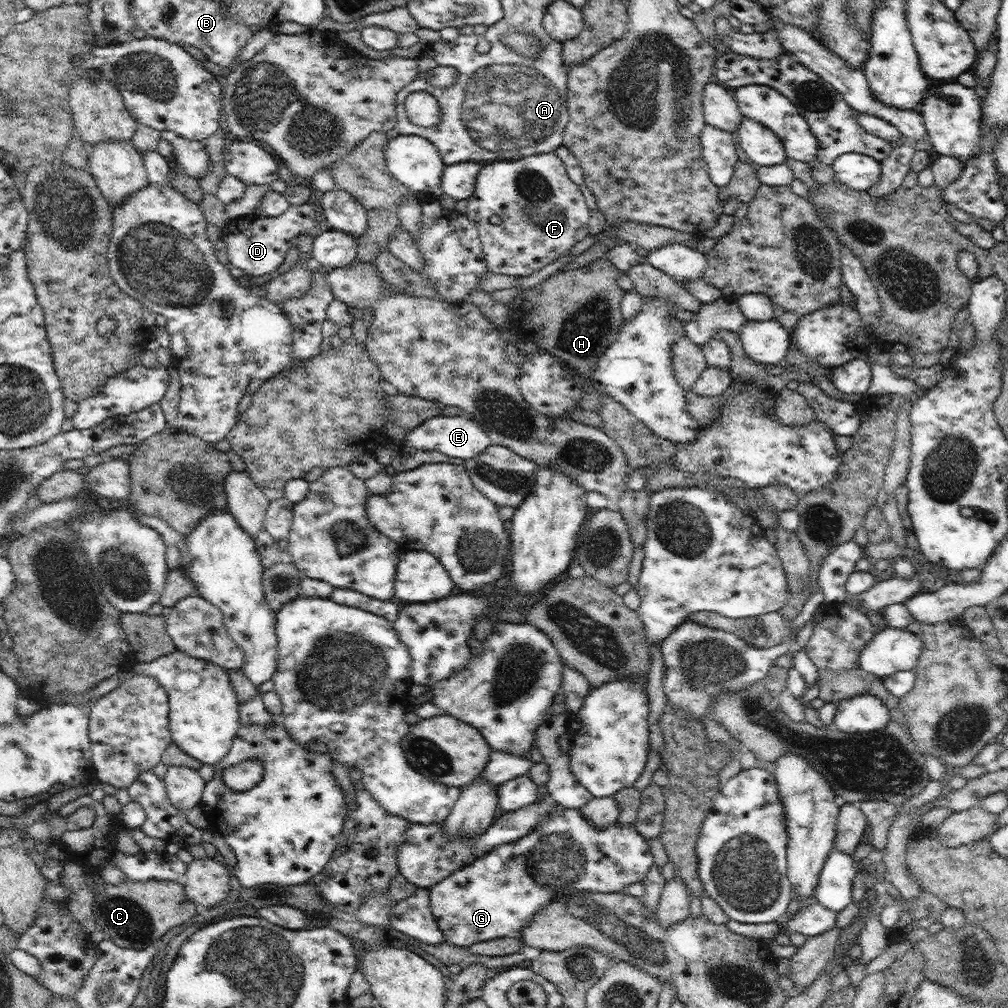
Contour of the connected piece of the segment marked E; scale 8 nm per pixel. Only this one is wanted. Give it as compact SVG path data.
M438 414L408 431L405 438L398 444L408 445L419 451L437 450L448 458L459 458L466 461L482 454L481 452L484 452L491 445L491 438L477 422L474 422L467 415L446 416Z

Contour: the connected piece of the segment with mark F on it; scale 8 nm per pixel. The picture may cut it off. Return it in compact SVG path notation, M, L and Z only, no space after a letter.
M555 153L483 165L464 214L474 223L491 272L523 277L544 268L582 242L588 234L590 208Z

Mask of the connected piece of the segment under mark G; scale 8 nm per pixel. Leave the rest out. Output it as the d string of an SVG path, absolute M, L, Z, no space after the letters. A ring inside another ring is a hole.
M558 806L558 810L552 812L528 836L488 851L457 873L447 876L439 885L430 887L429 903L444 942L469 948L472 944L502 936L519 937L521 930L531 924L535 914L554 902L556 896L574 894L580 890L623 894L630 884L644 883L654 864L648 840L632 826L615 823L600 830L582 818L580 809Z

